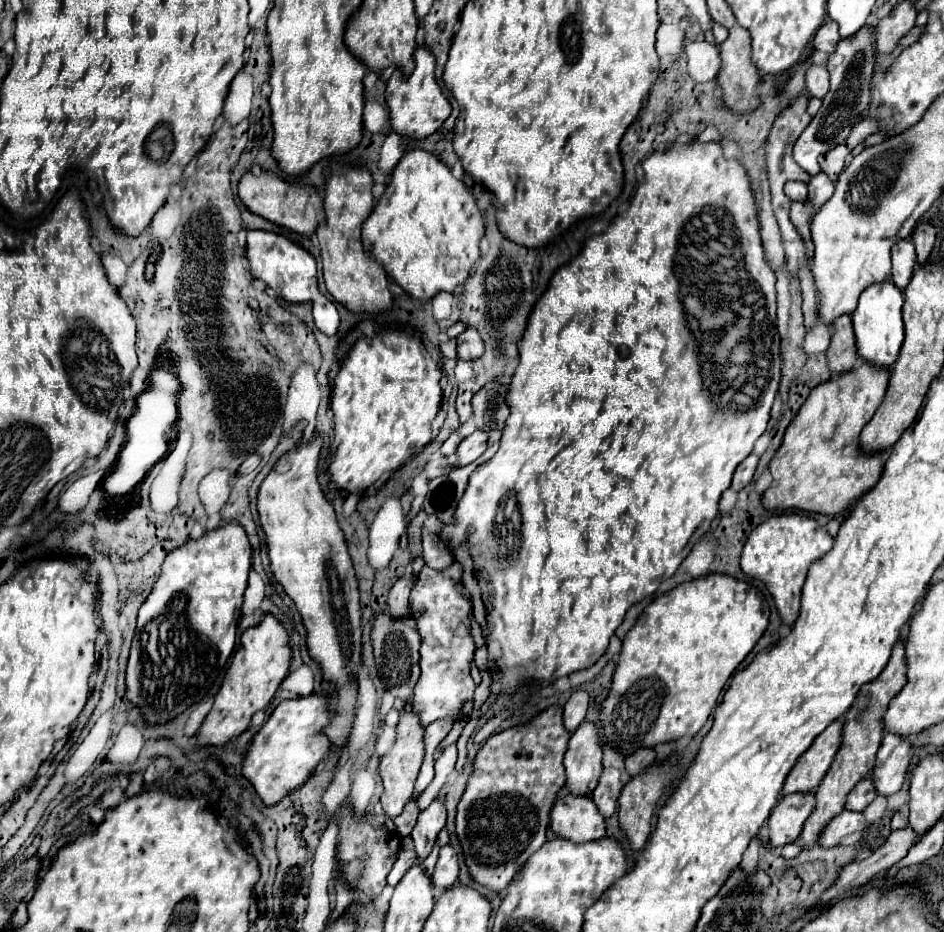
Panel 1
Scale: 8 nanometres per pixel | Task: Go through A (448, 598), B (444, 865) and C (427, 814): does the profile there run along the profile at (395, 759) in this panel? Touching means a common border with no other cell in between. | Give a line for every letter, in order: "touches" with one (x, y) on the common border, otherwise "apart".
A: touches (418, 716)
B: apart
C: apart

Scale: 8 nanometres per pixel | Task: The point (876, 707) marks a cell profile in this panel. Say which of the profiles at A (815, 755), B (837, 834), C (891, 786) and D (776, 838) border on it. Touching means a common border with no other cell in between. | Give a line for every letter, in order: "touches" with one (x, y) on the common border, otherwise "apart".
A: touches (834, 755)
B: touches (827, 824)
C: touches (876, 753)
D: touches (811, 812)

